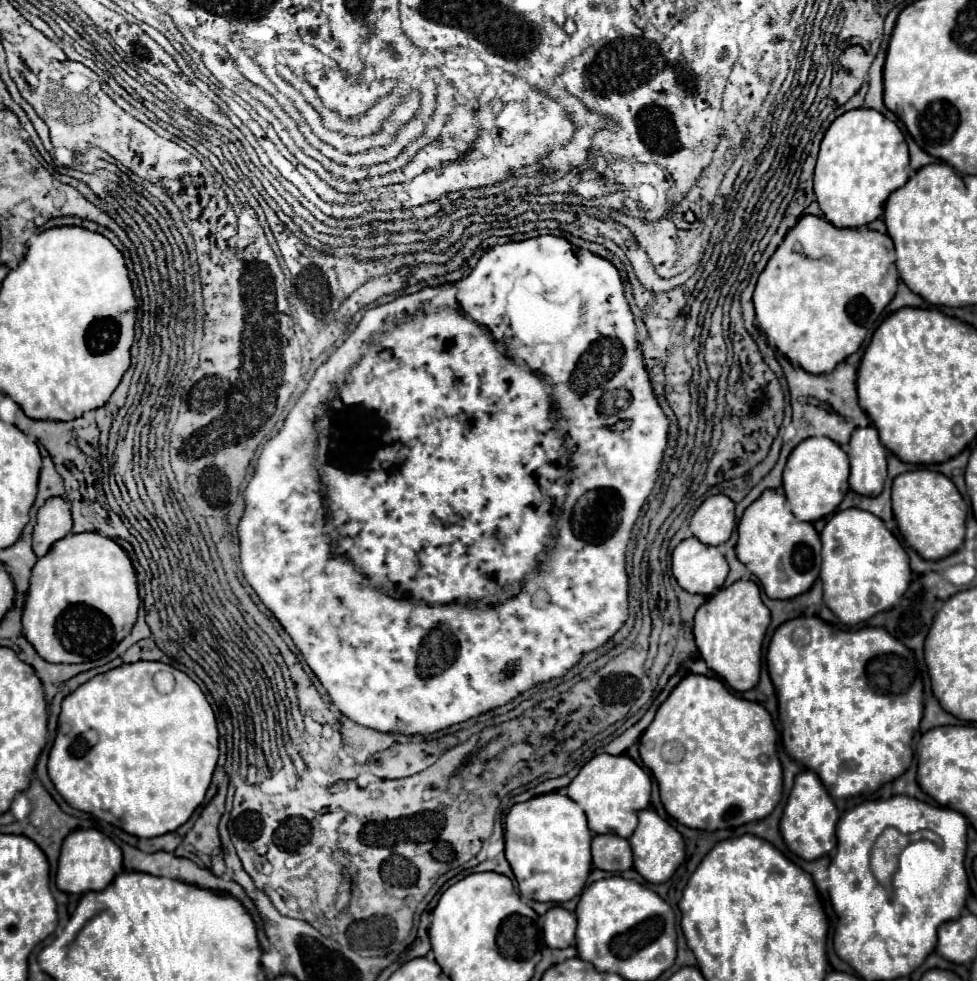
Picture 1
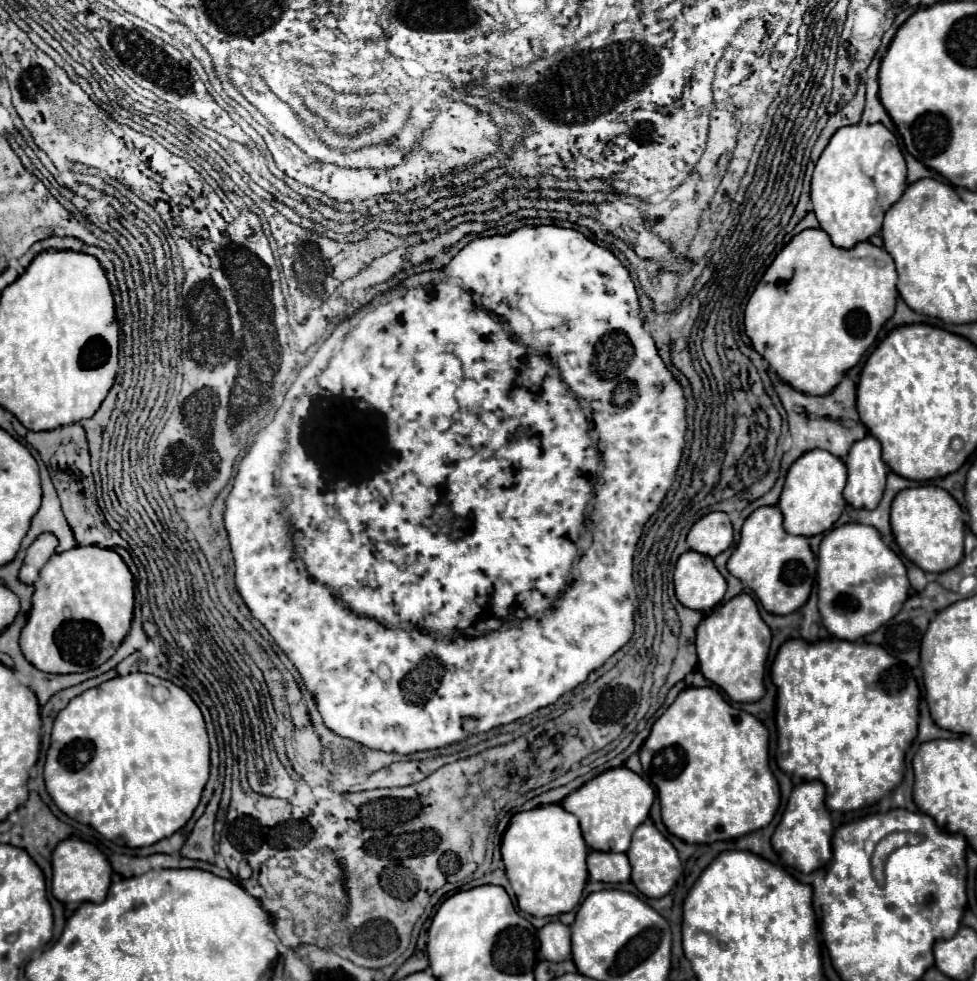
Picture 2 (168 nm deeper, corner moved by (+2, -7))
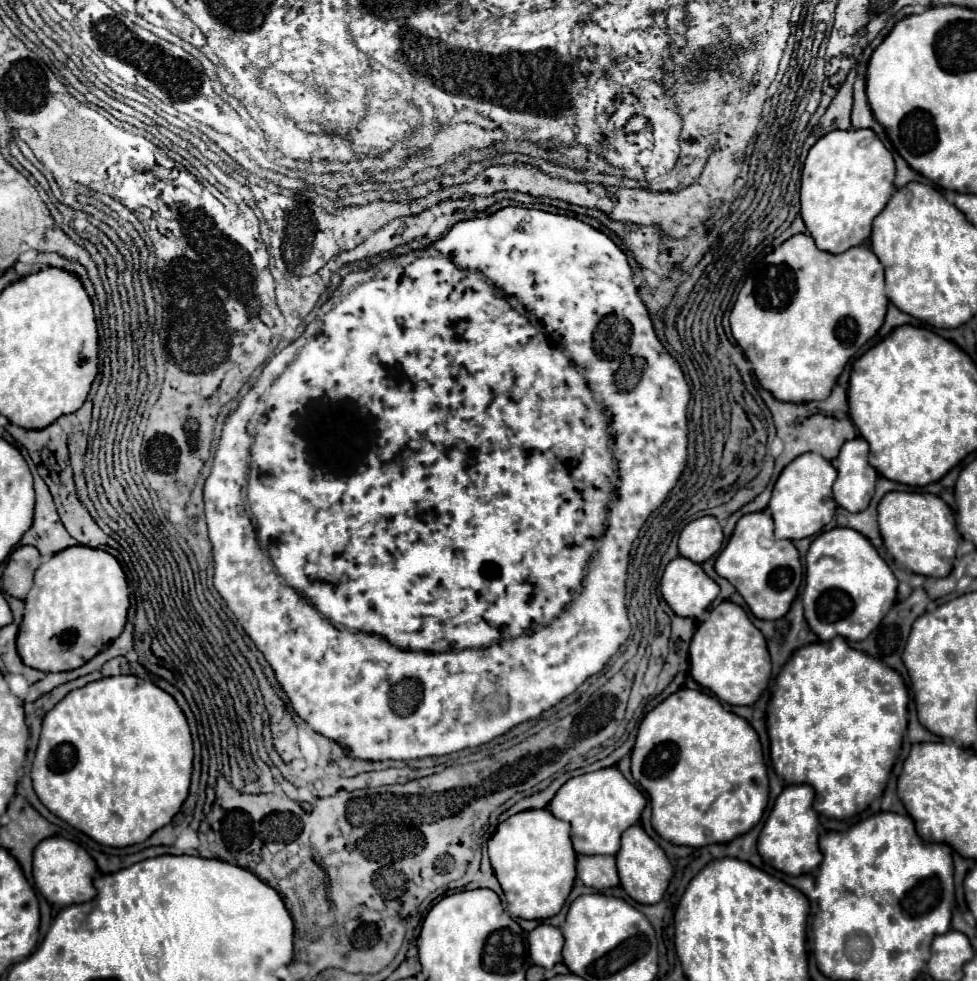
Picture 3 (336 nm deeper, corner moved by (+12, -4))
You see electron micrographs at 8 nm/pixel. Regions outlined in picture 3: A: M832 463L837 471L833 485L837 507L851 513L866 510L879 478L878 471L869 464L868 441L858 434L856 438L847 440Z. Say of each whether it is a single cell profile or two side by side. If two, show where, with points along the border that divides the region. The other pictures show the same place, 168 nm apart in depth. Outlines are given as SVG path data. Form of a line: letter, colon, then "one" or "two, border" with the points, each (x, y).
A: one

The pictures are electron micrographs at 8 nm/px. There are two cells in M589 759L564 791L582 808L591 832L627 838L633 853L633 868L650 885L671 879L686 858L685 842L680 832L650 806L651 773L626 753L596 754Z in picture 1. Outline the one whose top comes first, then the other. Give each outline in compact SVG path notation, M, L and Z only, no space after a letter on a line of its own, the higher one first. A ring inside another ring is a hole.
M608 753L590 756L584 761L578 775L564 789L586 815L588 827L593 834L616 834L630 838L638 825L637 813L649 808L652 775L640 767L626 753Z
M649 806L637 813L638 825L628 838L633 853L633 868L642 878L651 884L662 884L671 879L686 858L685 842L680 832L660 817L656 810Z

